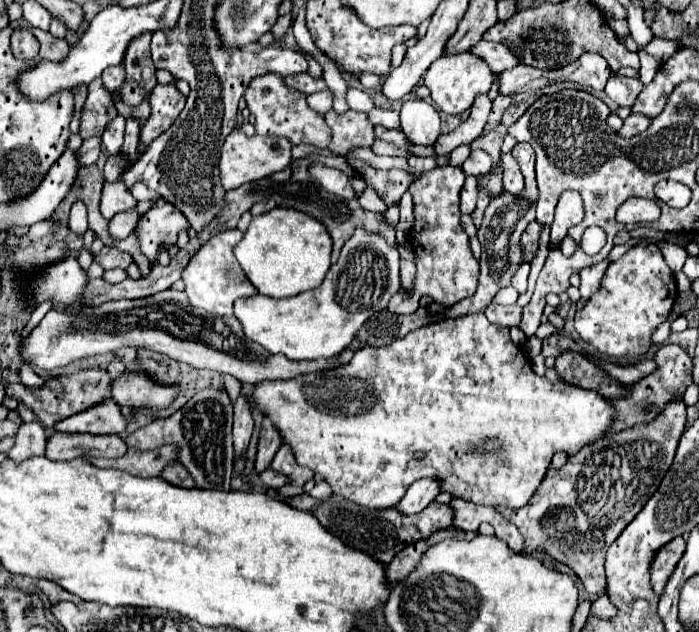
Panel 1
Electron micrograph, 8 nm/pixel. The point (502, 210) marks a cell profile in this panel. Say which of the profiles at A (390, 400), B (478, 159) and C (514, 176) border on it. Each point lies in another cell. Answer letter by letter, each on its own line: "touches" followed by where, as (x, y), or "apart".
A: touches (461, 315)
B: apart
C: touches (523, 188)

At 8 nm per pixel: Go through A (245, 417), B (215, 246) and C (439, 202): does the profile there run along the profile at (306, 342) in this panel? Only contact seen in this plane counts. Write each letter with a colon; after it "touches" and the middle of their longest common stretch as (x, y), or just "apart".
A: apart
B: touches (241, 298)
C: touches (392, 297)

